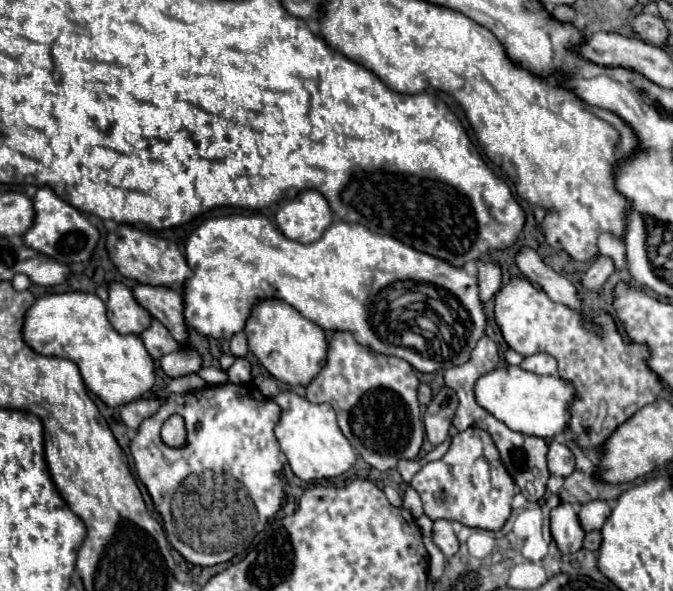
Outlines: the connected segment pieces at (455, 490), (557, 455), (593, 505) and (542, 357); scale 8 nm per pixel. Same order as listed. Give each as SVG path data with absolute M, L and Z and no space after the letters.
M465 429L451 439L449 451L439 459L427 463L411 479L413 489L423 501L423 511L429 519L459 521L467 527L499 531L511 515L511 499L515 483L489 437L481 429Z
M551 441L549 443L549 453L547 453L547 465L549 465L549 473L551 475L567 477L575 469L575 457L569 451L567 445L561 445L557 441Z
M589 501L585 505L581 505L579 509L579 523L585 531L593 531L593 529L601 529L603 523L607 521L611 509L605 501Z
M537 353L537 355L525 357L521 363L521 369L533 371L539 375L555 375L557 373L557 361L547 353Z

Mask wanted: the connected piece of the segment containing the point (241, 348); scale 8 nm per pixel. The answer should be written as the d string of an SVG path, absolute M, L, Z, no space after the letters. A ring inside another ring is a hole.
M245 333L233 335L233 339L231 339L231 343L229 343L229 349L231 349L231 353L233 353L235 357L245 357L245 353L247 353L247 339L245 339Z

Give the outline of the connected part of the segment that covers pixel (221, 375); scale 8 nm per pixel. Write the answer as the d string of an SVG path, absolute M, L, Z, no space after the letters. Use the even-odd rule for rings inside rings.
M203 367L197 373L208 385L223 384L228 381L227 373L215 367Z

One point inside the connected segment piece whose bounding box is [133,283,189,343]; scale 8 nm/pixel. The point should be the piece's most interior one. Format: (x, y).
(166, 305)

